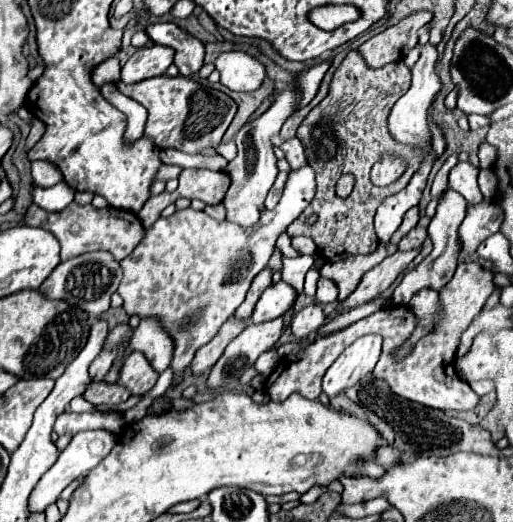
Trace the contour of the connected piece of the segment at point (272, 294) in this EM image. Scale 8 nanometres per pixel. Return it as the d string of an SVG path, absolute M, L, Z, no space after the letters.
M285 281L273 283L263 291L261 299L257 301L251 321L263 323L263 321L271 321L275 317L285 315L293 307L295 299L297 299L297 291L291 285L287 285Z

